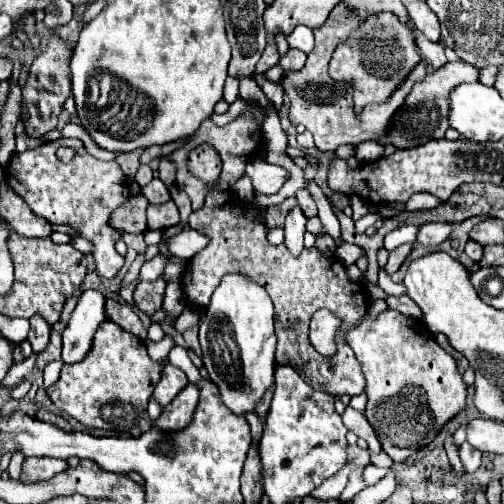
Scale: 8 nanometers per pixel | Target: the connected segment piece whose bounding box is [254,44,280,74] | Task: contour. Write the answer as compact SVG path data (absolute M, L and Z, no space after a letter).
M266 46L266 50L262 52L262 58L258 60L258 64L256 64L256 68L254 68L254 74L264 74L268 68L272 68L272 66L276 66L278 64L278 50L276 50L276 46Z

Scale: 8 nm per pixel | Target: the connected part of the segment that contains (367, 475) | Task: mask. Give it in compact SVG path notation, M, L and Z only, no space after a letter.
M373 464L366 466L363 471L363 479L366 486L372 486L376 484L384 476L386 476L386 474L388 474L389 471L390 469L388 468L381 468Z

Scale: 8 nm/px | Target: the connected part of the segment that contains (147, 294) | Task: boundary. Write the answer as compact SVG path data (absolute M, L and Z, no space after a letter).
M159 278L154 282L140 282L133 295L138 308L146 312L149 316L153 315L162 308L166 282Z

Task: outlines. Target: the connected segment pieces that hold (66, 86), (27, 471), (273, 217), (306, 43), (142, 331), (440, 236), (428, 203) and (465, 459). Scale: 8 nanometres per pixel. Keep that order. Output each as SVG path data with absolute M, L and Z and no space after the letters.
M50 38L48 50L40 54L32 68L30 76L26 80L26 86L22 90L24 98L22 102L26 104L28 110L28 124L26 124L26 134L32 138L40 138L42 134L50 132L56 128L60 106L64 104L66 96L70 94L70 70L68 70L68 56L70 56L70 46L62 42L60 38Z
M26 458L22 464L22 476L24 482L36 482L36 480L48 480L54 474L60 474L68 468L66 460L54 460L54 458Z
M286 198L282 204L268 206L268 208L266 208L266 214L264 214L264 222L266 222L266 226L268 226L268 228L282 226L286 214L290 212L290 206L294 206L294 204L296 204L296 198Z
M296 26L288 38L288 44L292 48L298 48L298 50L310 54L310 50L314 50L314 34L308 26Z
M106 300L106 314L112 322L122 326L130 334L146 340L146 328L142 326L142 322L140 322L140 318L138 318L138 314L134 312L132 306L116 302L116 300Z
M448 222L422 224L420 232L418 232L418 242L426 244L426 246L436 246L450 236L450 230L452 230L452 224L448 224Z
M418 192L406 202L406 210L424 210L424 208L436 208L438 204L444 204L444 200L432 196L430 192Z
M464 442L464 446L460 448L460 460L462 460L464 470L466 470L468 474L472 474L472 472L478 470L478 466L480 466L480 458L482 458L482 452L474 450L468 442Z

